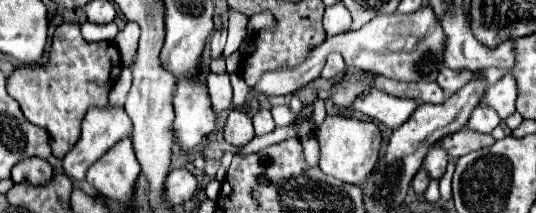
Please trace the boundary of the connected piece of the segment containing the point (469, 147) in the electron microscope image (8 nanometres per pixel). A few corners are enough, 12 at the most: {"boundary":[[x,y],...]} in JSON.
{"boundary":[[468,128],[442,138],[438,144],[450,158],[492,146],[490,134]]}

